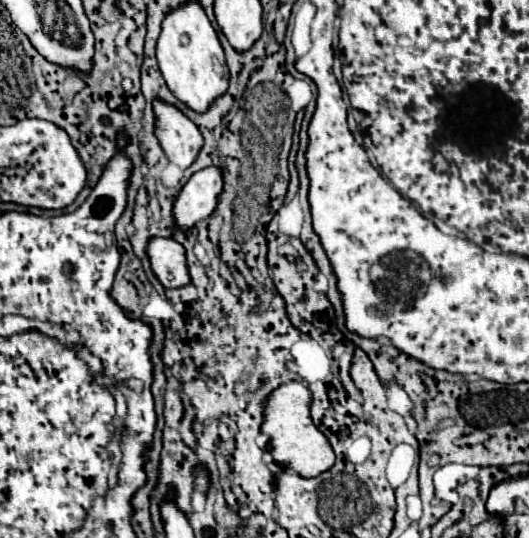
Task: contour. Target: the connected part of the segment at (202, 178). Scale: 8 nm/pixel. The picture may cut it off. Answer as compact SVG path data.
M206 167L194 173L188 183L180 189L174 205L174 225L182 233L194 229L202 219L206 219L214 209L218 195L222 191L222 177L218 167Z

